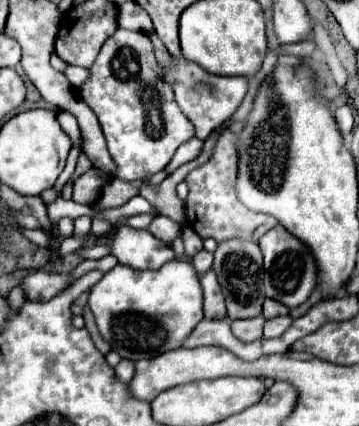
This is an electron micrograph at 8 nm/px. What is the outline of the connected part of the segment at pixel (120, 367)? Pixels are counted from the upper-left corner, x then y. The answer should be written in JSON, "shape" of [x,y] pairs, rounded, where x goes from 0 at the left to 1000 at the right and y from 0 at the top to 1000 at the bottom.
{"shape":[[[337,843],[337,847],[315,862],[315,871],[320,871],[320,890],[326,890],[326,894],[359,899],[365,885],[370,885],[370,876],[376,876],[376,852],[359,847],[359,843]]]}

